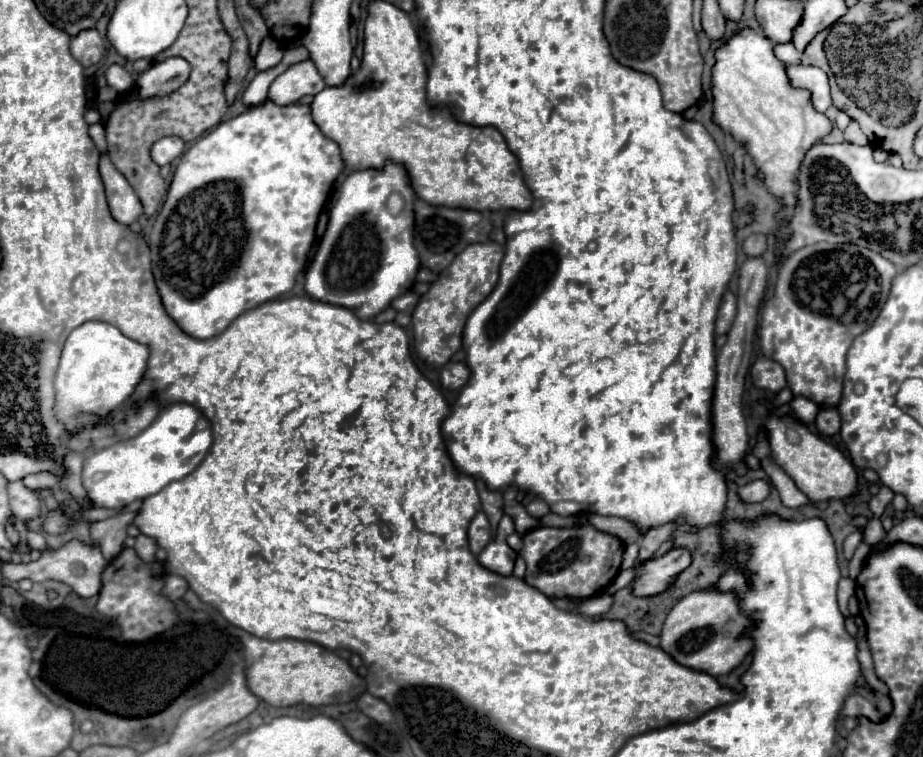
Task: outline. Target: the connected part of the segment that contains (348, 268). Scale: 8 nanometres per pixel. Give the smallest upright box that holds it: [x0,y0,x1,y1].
[304,164,420,320]

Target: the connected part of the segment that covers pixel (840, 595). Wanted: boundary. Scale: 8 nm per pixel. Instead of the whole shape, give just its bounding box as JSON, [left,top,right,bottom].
[837,578,856,616]

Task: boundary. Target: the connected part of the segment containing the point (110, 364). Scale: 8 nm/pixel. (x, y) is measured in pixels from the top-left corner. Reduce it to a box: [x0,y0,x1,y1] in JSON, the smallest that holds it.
[54,320,148,432]

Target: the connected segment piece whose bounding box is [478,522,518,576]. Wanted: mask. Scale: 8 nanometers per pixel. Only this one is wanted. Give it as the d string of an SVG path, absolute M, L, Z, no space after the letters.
M500 522L500 528L498 528L498 534L496 538L480 552L478 556L478 562L496 572L496 574L502 574L502 576L510 576L514 572L514 562L516 562L518 554L516 550L512 550L508 544L506 544L506 534L502 530L502 522Z

